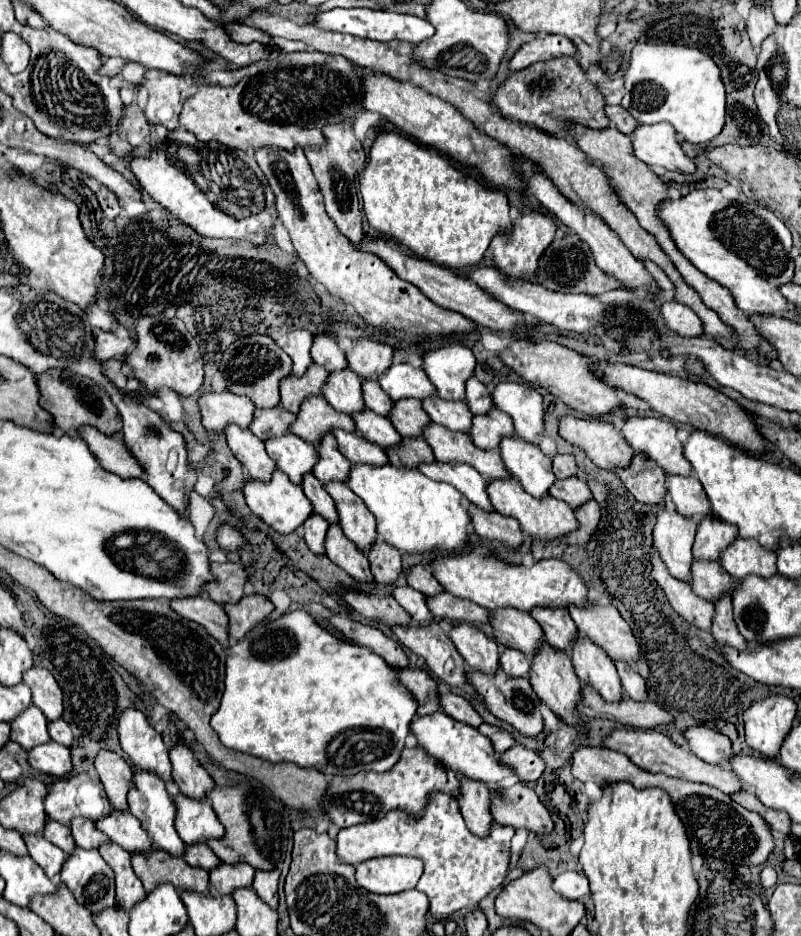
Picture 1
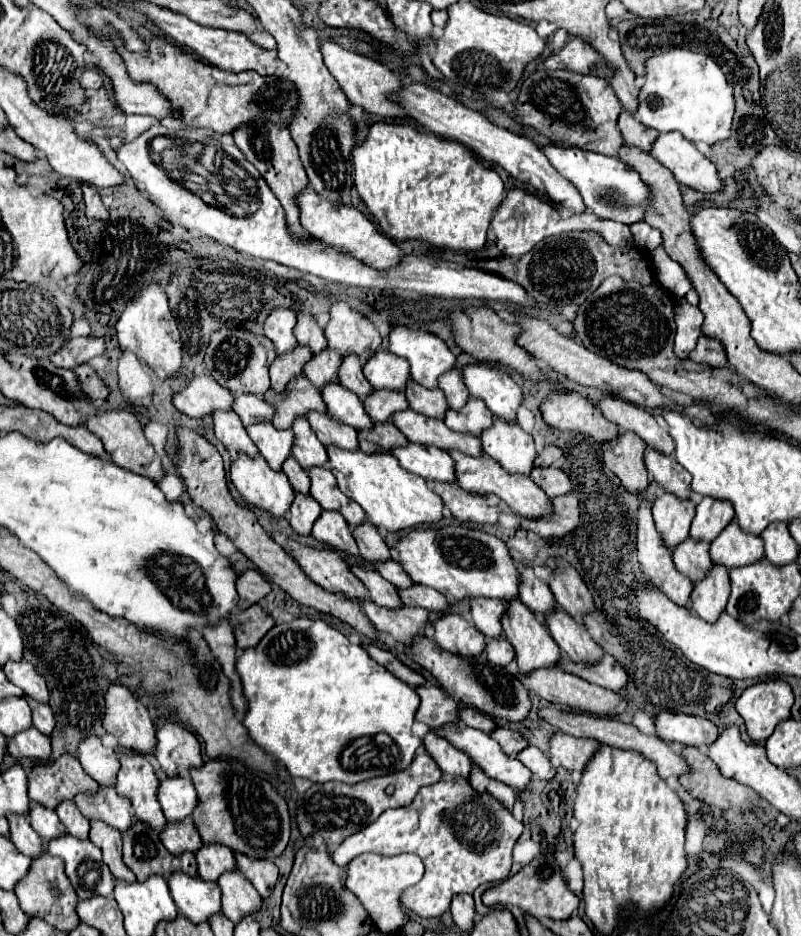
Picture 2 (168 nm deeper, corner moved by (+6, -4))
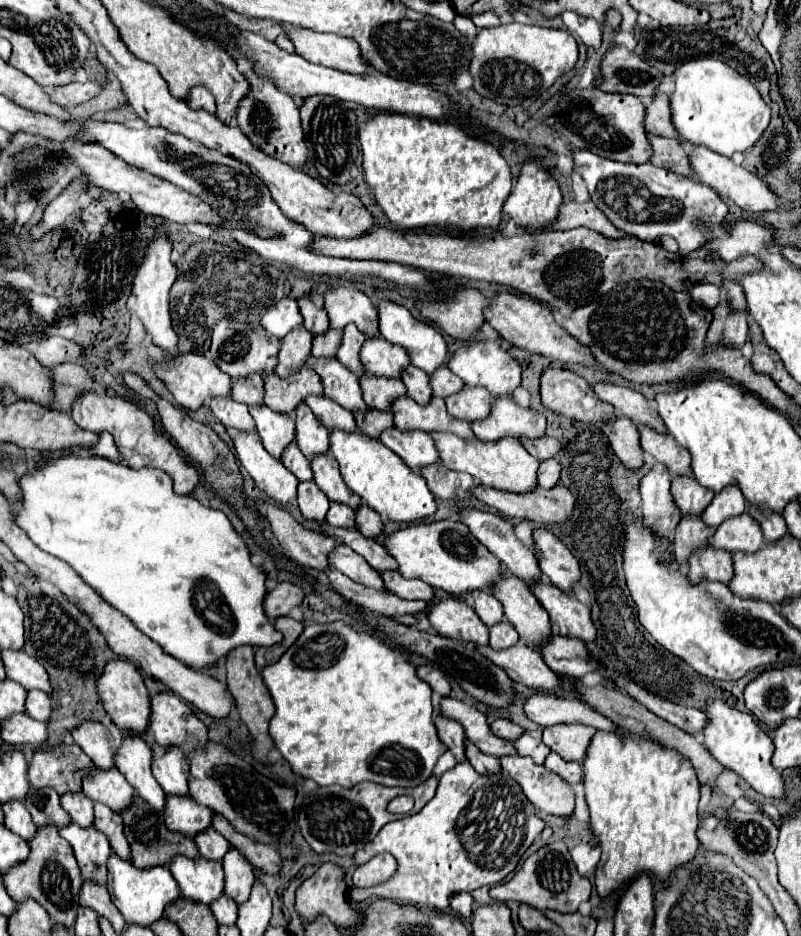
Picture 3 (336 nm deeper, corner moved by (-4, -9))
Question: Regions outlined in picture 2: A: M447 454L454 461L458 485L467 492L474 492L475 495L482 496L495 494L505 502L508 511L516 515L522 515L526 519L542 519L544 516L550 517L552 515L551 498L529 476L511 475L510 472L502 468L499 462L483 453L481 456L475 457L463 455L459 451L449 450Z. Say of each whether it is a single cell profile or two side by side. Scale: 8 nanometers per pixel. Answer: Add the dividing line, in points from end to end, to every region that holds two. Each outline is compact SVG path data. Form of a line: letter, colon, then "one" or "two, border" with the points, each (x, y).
A: one

